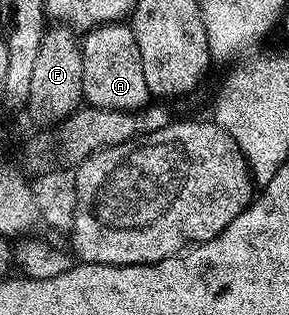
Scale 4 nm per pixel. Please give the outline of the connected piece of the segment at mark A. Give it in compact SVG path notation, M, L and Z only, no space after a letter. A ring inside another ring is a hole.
M126 22L102 23L99 27L90 28L82 36L81 46L83 99L90 106L136 111L148 105L152 93L145 85L145 65L141 65L141 49L137 49L137 37Z

